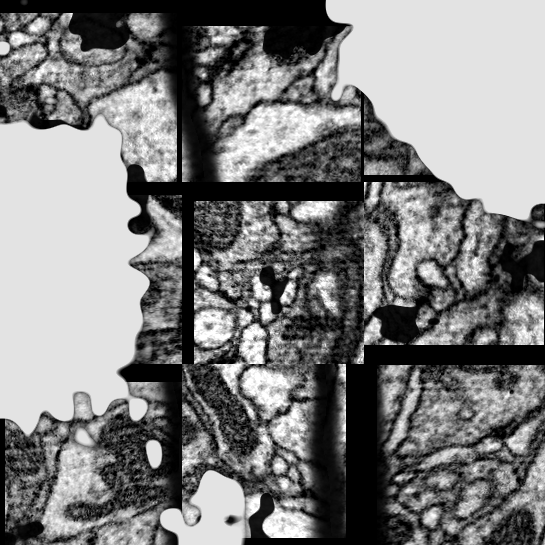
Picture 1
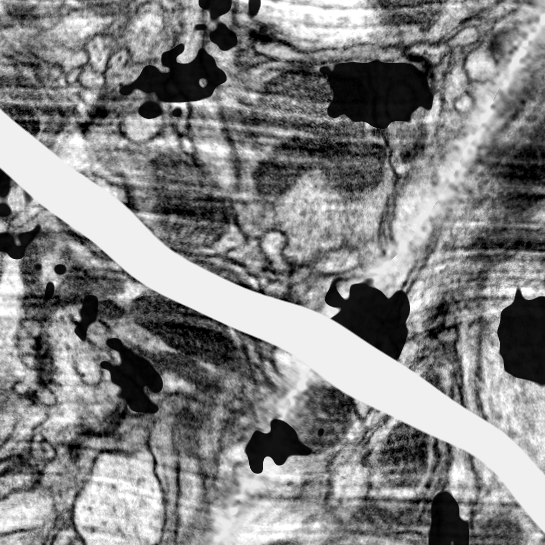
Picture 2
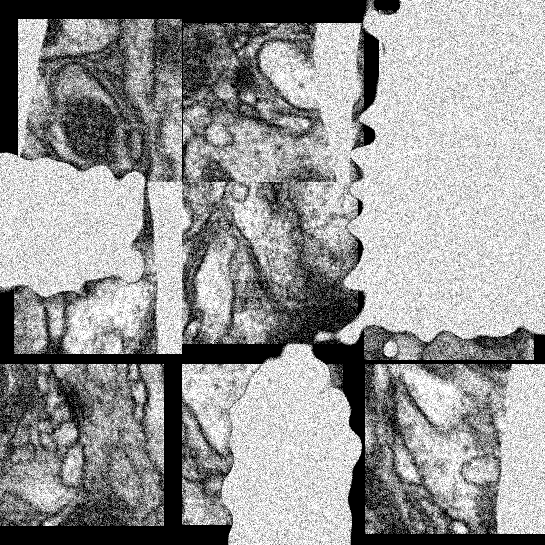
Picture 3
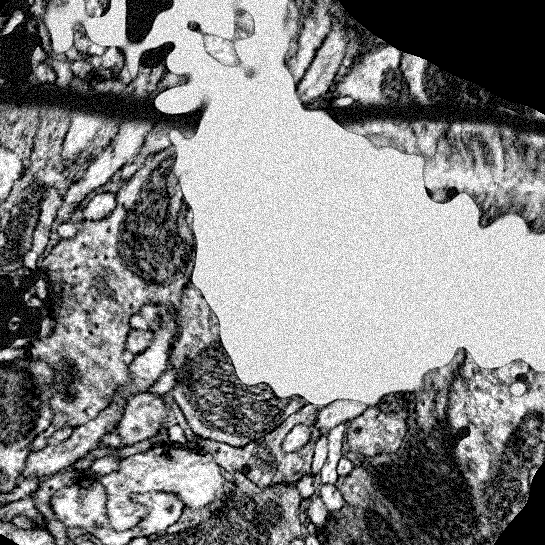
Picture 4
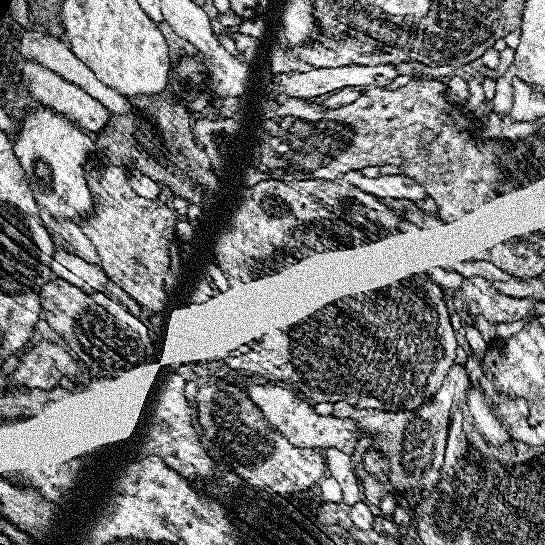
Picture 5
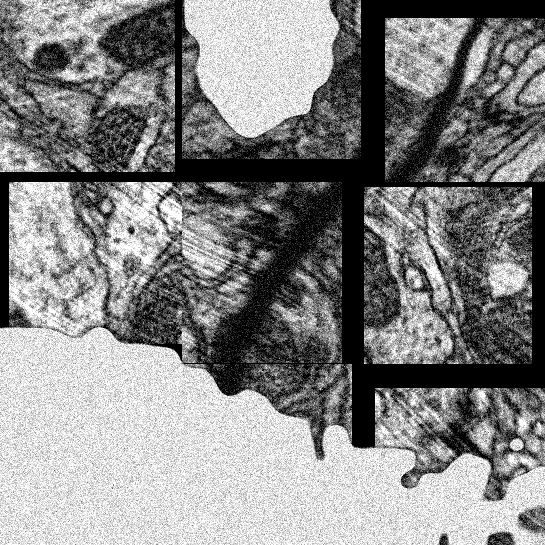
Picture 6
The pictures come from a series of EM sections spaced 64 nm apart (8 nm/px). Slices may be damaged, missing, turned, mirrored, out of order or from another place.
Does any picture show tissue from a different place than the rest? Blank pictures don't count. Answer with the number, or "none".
none

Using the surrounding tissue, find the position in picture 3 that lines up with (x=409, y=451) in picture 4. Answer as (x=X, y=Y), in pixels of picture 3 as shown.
(x=290, y=314)

